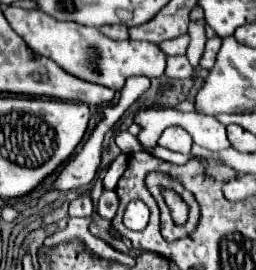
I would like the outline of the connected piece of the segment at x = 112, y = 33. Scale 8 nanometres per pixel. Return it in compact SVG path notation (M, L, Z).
M116 24L116 26L104 26L104 28L100 28L108 38L112 38L112 40L128 40L130 36L128 36L128 28L124 28L122 24Z

